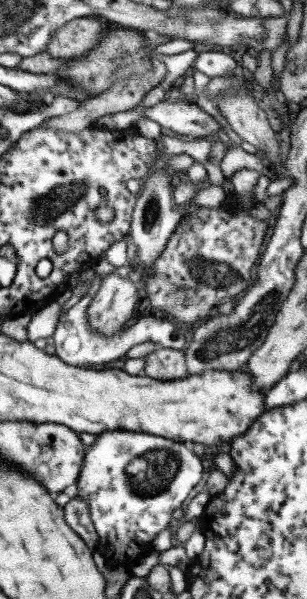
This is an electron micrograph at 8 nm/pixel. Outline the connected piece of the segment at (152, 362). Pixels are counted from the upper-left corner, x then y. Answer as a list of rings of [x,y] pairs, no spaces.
[[[158,347],[145,357],[146,362],[144,362],[144,368],[141,374],[148,378],[176,380],[176,378],[184,378],[188,374],[181,350]]]

